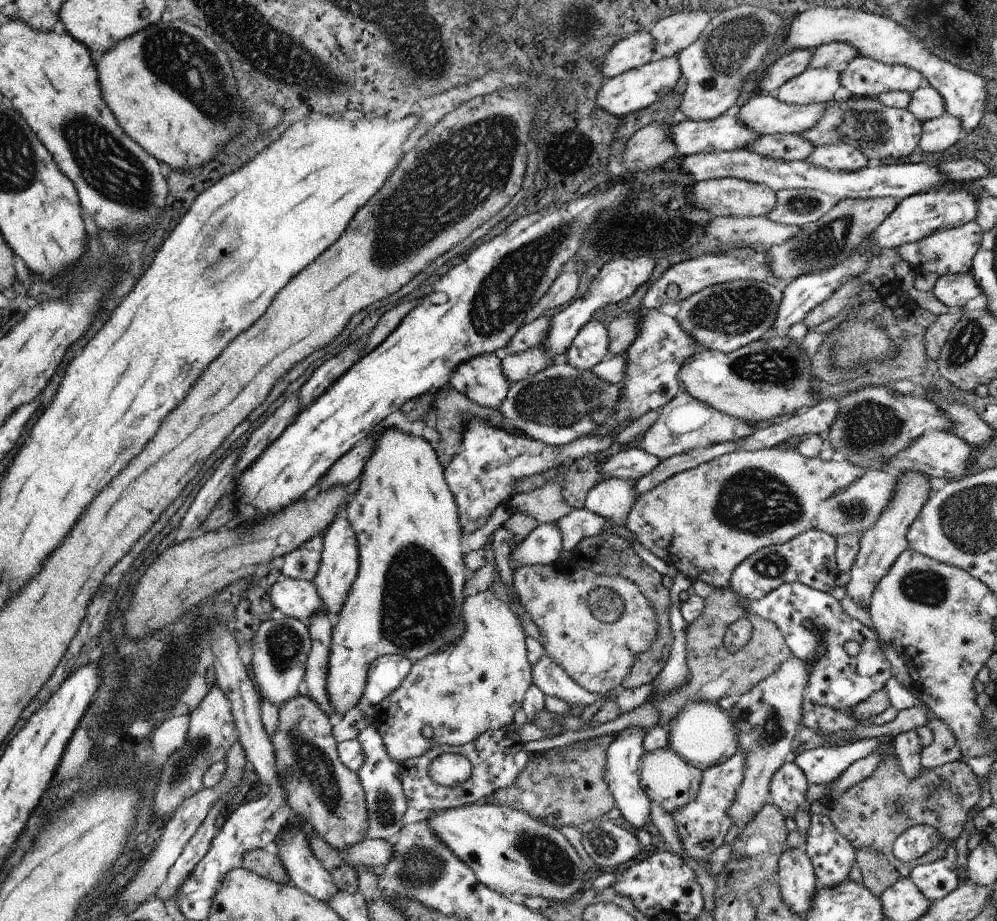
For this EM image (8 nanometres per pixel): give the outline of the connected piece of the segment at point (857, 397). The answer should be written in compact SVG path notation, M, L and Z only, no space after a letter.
M863 387L863 389L848 393L847 396L840 397L838 402L840 408L836 422L824 436L826 446L835 450L834 461L852 461L854 464L865 466L867 469L882 469L890 457L895 457L896 453L905 449L926 430L930 430L930 428L949 430L949 418L941 413L932 401L910 395L900 395L892 388Z

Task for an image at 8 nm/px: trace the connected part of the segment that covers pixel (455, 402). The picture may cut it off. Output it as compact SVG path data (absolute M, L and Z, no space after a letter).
M449 384L444 385L435 393L434 418L432 418L430 424L439 432L439 442L436 444L436 454L439 454L440 462L443 462L446 466L451 463L454 455L459 453L463 430L461 420L465 425L472 417L476 416L481 419L489 420L495 427L500 427L507 431L509 430L511 433L526 436L526 434L521 431L514 429L513 426L510 425L509 420L506 420L498 409L483 407L472 402L467 396L460 394L460 392Z

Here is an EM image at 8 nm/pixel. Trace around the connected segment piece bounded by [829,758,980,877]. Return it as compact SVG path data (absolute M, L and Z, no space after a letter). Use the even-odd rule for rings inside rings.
M898 758L882 761L868 778L861 780L857 785L840 793L836 799L830 802L829 808L830 819L837 828L837 831L856 851L862 850L864 847L868 847L868 850L871 851L880 851L880 854L884 854L888 862L893 867L896 867L896 870L902 877L908 877L910 871L915 866L943 859L947 854L947 846L950 843L954 844L954 840L962 832L968 812L980 802L980 789L977 783L977 776L972 772L970 765L962 760L945 763L931 769L921 766L919 772L922 776L918 776L916 780L912 780L906 776ZM916 824L929 824L933 826L941 834L941 844L938 847L930 849L928 853L923 854L917 859L912 859L911 861L898 860L893 853L893 844L906 829Z

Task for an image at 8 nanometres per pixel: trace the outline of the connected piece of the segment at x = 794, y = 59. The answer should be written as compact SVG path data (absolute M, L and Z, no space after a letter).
M794 48L790 54L776 60L764 74L764 78L758 82L757 94L760 92L772 92L780 88L788 80L802 74L808 68L812 58L812 49Z

